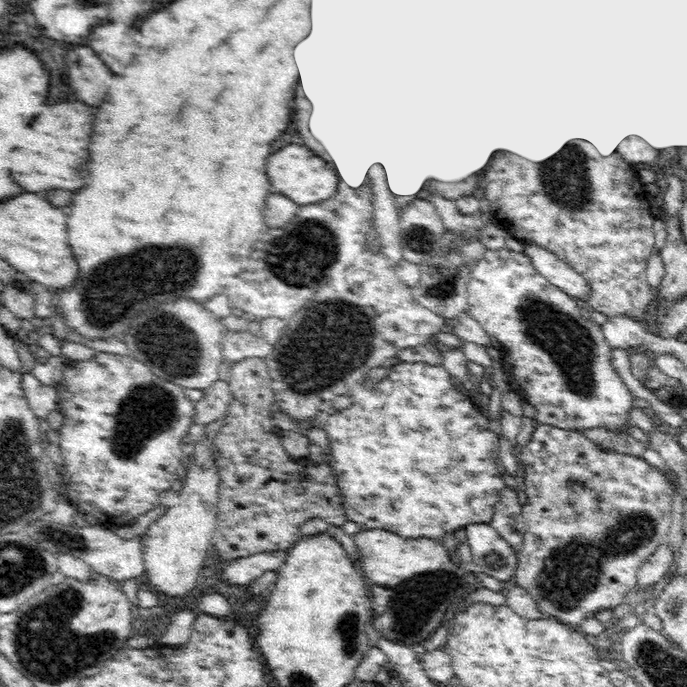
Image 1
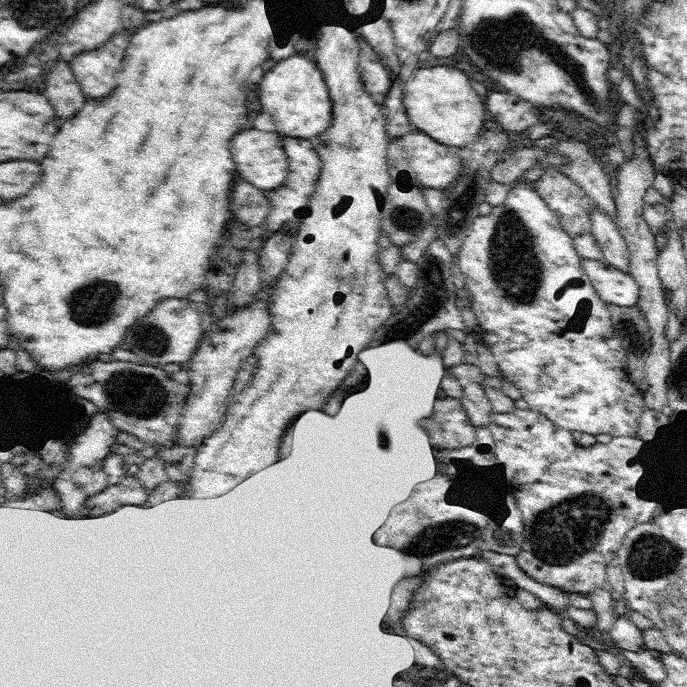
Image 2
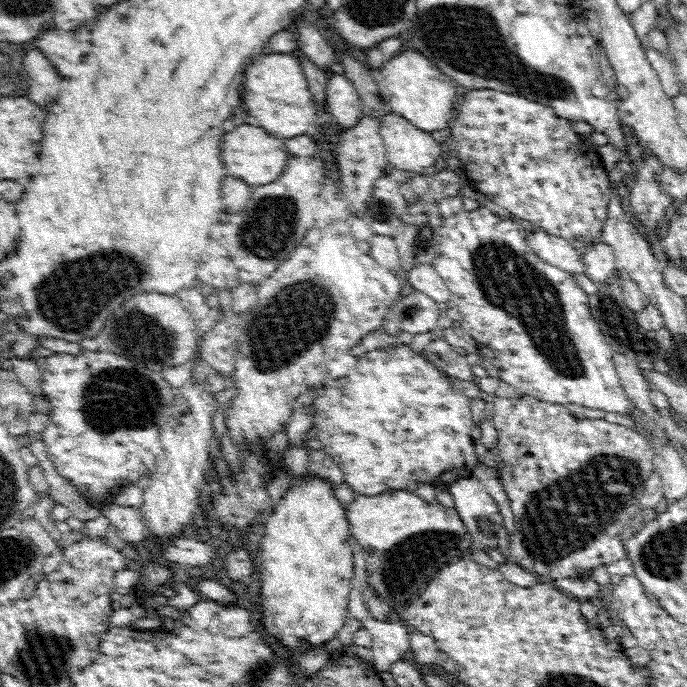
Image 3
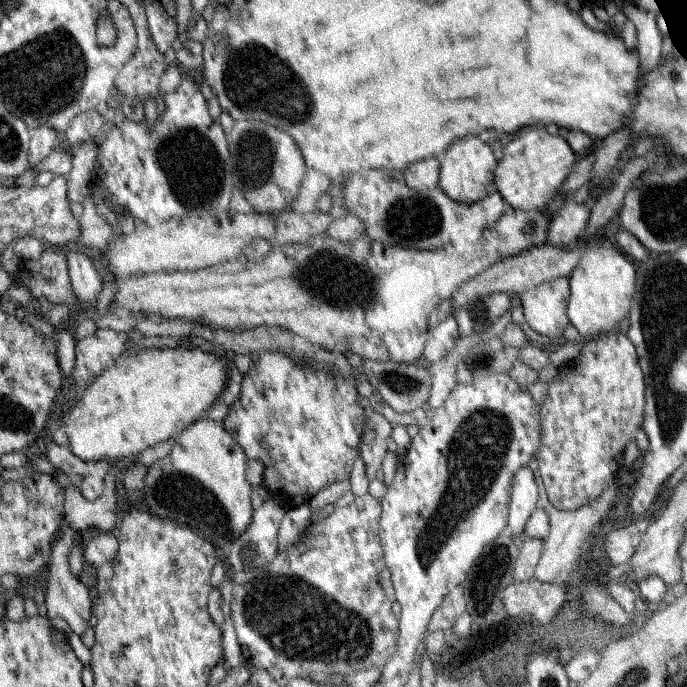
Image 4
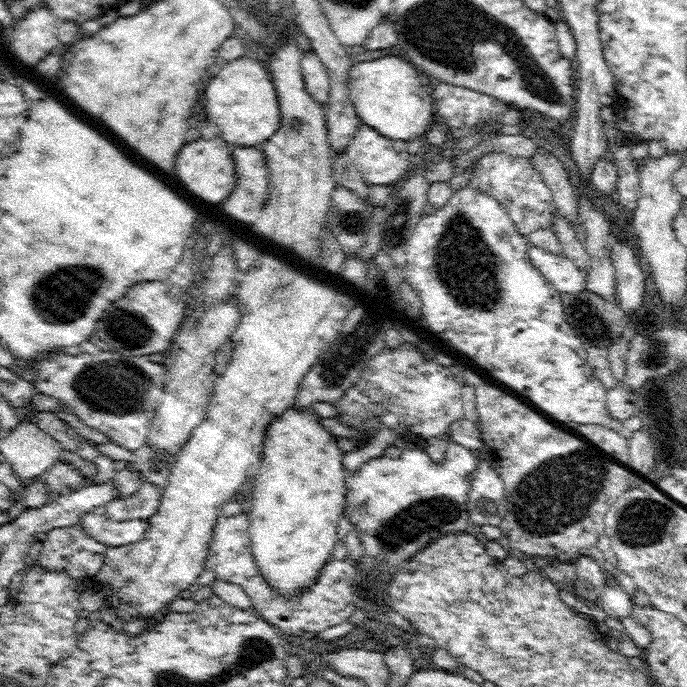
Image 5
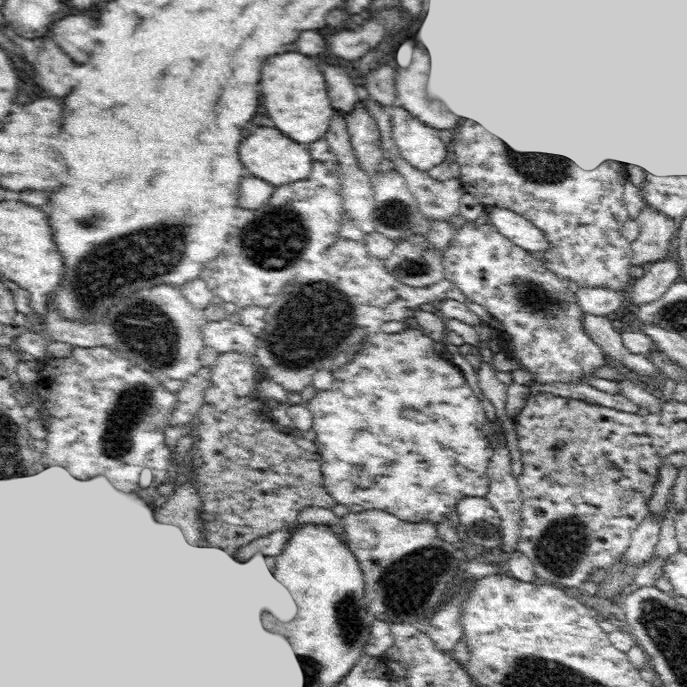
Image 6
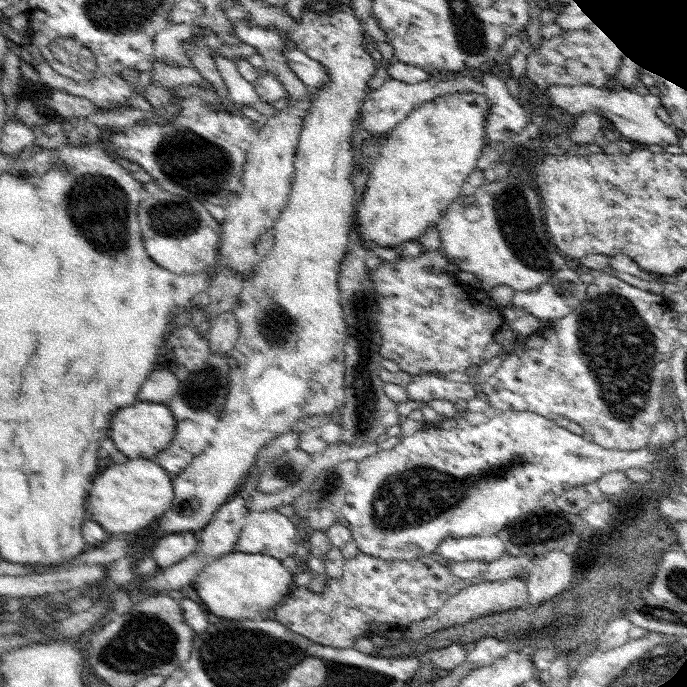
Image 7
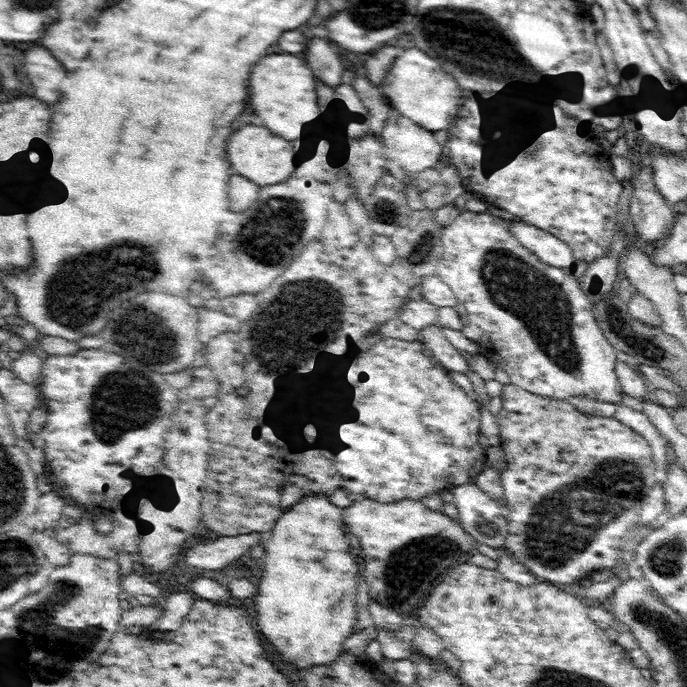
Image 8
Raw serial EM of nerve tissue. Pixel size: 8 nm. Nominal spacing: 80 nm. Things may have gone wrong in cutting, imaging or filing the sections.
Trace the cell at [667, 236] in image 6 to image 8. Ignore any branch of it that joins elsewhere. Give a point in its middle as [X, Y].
[652, 217]

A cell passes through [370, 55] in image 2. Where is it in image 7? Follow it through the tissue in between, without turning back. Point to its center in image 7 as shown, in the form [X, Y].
[172, 550]

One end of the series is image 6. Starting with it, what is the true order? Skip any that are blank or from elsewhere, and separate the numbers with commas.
6, 1, 8, 3, 4, 7, 5, 2

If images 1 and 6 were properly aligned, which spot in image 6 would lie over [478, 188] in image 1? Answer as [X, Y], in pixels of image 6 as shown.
[445, 158]

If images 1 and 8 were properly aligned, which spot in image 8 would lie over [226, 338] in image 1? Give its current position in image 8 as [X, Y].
[203, 324]

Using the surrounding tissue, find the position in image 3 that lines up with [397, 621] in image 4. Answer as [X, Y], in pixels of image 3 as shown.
[615, 423]

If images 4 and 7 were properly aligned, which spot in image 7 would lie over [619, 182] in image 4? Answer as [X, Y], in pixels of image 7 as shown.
[134, 585]

